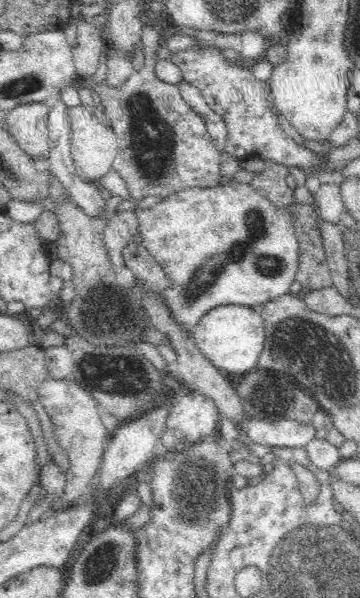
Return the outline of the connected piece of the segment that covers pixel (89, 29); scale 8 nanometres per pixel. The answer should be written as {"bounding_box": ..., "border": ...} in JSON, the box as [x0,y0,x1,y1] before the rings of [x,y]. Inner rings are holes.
{"bounding_box":[72,22,107,76],"border":[[[86,22],[77,23],[76,45],[72,48],[77,76],[93,76],[101,51],[106,50],[107,42],[101,31]]]}

